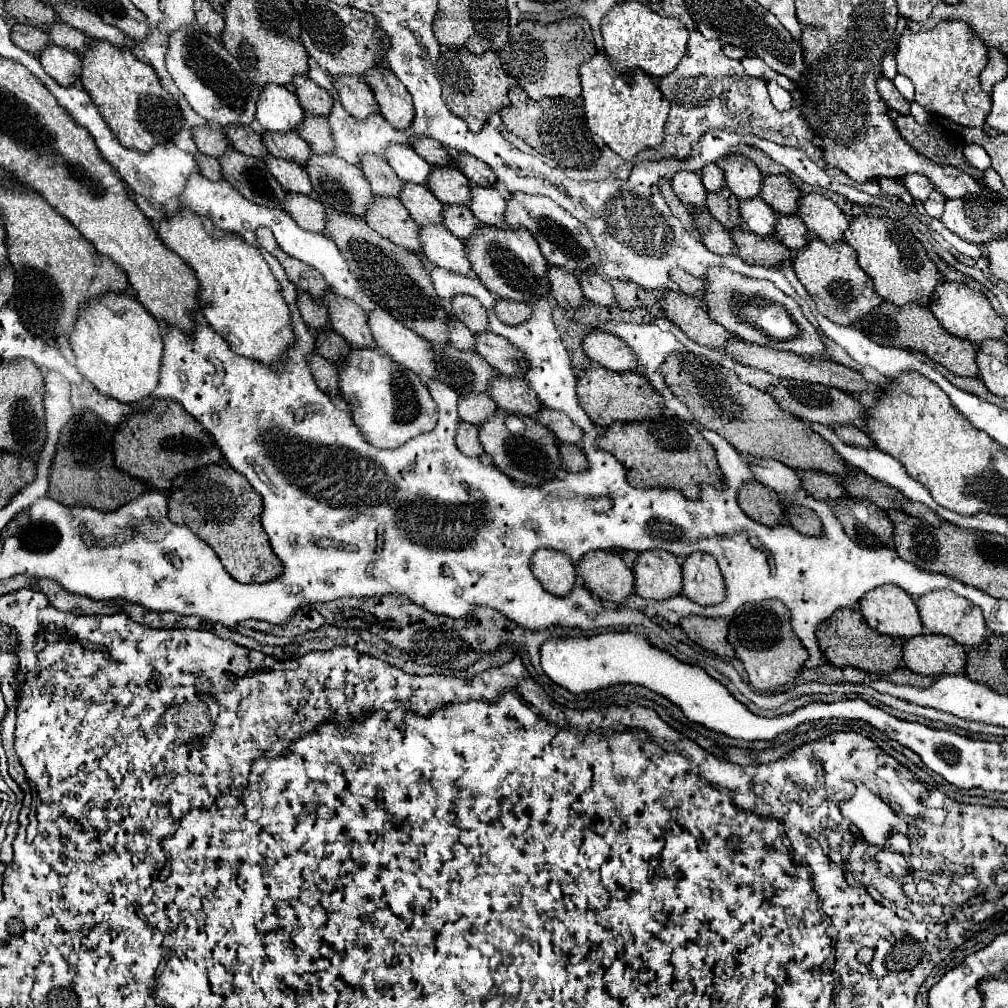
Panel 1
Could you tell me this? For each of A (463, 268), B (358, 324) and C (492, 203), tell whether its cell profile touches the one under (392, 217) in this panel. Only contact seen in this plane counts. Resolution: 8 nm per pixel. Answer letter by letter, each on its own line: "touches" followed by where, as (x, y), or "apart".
A: touches (419, 240)
B: apart
C: apart

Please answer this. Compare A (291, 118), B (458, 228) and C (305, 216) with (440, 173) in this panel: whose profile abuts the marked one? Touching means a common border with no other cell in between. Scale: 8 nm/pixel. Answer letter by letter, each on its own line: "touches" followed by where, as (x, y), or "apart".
A: apart
B: touches (457, 204)
C: apart

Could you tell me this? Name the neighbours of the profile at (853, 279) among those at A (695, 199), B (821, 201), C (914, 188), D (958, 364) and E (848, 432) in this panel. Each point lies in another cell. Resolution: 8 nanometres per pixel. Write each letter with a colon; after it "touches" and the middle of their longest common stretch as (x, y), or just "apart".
A: apart
B: touches (824, 241)
C: apart
D: touches (869, 312)
E: apart

